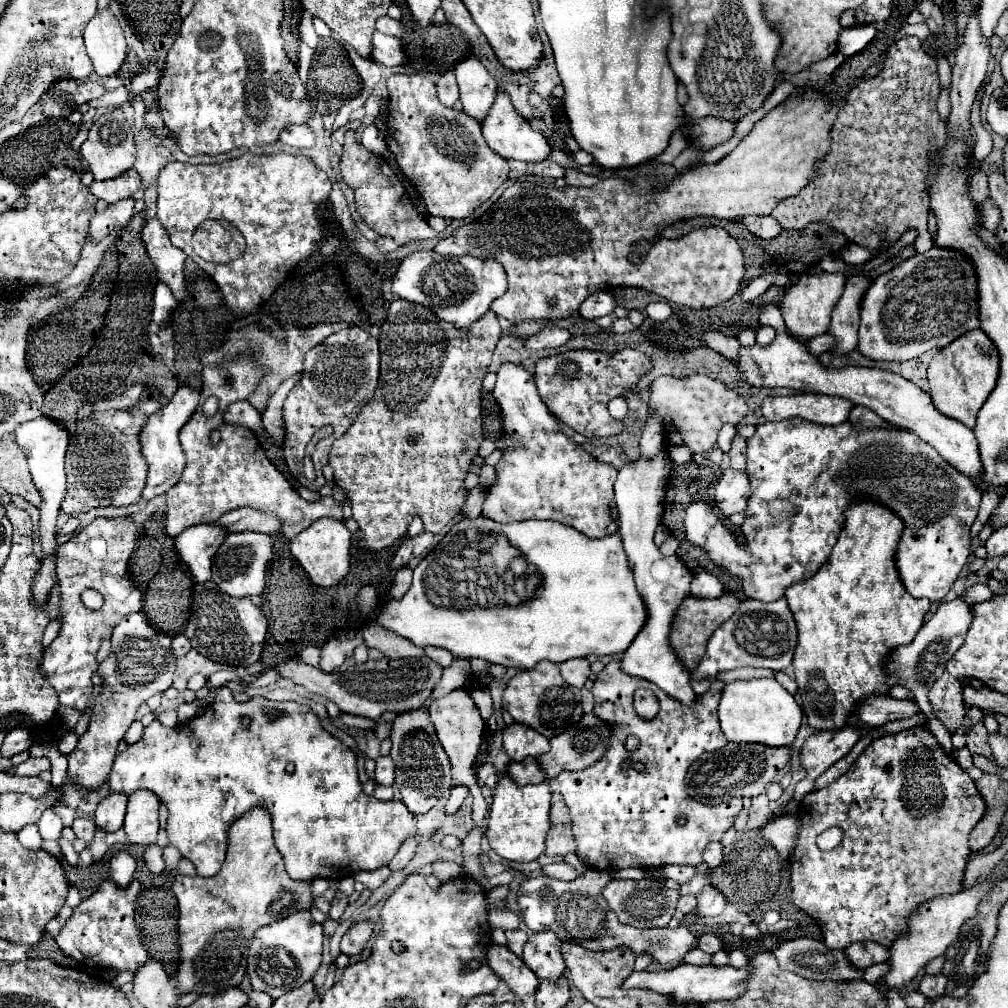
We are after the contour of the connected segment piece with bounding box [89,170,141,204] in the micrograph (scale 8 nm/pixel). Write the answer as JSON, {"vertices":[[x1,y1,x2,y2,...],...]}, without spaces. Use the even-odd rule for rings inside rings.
{"vertices":[[135,170,125,172,123,176,115,178,115,180,105,180,105,182,93,182,89,186,89,190,99,198,105,200,107,204,119,202,123,198,131,198,137,190,141,188,141,178]]}

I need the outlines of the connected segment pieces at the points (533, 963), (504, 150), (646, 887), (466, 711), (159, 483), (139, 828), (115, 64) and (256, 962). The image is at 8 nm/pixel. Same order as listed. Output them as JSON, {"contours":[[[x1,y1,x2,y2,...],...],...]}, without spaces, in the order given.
{"contours":[[[551,930,535,932,529,936,523,950,523,962,537,974,539,980,555,982,565,974,559,946,561,940]],[[499,92,499,96,495,98,495,104,487,116,487,120,483,120,481,124,483,128,483,136,487,140,487,144,491,146,493,152,497,152,501,158,505,160,521,160,521,162,543,162,551,148,549,148,549,142,545,140,545,136,537,130,533,130,529,126,529,122,519,116,509,100,509,96,505,92]],[[611,880,603,888,603,898,617,914,617,920,621,924,633,928,665,928,675,914,679,890,669,890,663,882,657,880]],[[457,688,443,698,431,700,429,716,431,716,431,722,437,730,437,738,439,738,441,746,445,748,445,752,449,756,453,784,455,786,465,784,475,794,475,790,479,790,479,786,477,786,477,780,473,778,471,770,473,770,473,762,475,762,475,756,477,756,477,750,479,750,479,742,481,742,481,736,483,736,485,722,483,722,479,710,475,708,471,696,463,688]],[[181,386,169,404,165,404,161,410,157,410,155,414,151,414,147,418,147,422,141,430,141,436,139,436,141,438,141,452,149,464,147,486,143,490,145,500,153,500,155,496,165,494,175,482,179,482,179,476,185,468,183,448,179,444,179,430,189,422,189,418,197,410,197,404,199,404,199,392,189,386]],[[137,790,129,796,123,830,131,842,143,846,155,842,159,830,157,810,159,810,159,798,153,792]],[[109,8,97,10,85,28,85,46,99,76,111,76,119,70,127,54,127,42,119,20]],[[309,910,287,916,271,926,261,928,249,946,247,972,255,990,267,992,271,998,279,998,291,988,299,988,309,982,321,966,323,956,323,926,313,922]]]}

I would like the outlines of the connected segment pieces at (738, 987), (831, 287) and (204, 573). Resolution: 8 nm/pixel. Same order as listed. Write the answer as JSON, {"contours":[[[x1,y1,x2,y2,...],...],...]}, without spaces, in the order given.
{"contours":[[[679,964,665,972,633,972,627,978,627,984,623,988,645,988,653,990,657,994,675,996,677,1000,699,1000,701,1004,713,1002,713,1000,733,1000,735,996,743,994,747,980,747,968,735,970,731,966,691,966,691,964]],[[843,272,803,274,801,280,795,286,791,286,781,300,781,312,785,318,787,330,799,338,805,338,805,340,825,334,829,328,829,322,831,322,831,312,833,312,835,304,839,302,839,298,843,296,845,280,847,280,847,276]],[[197,524,187,528,175,538,177,552,181,560,189,566,197,582,211,580,211,562,217,548,223,544,227,536,227,528,219,524]]]}

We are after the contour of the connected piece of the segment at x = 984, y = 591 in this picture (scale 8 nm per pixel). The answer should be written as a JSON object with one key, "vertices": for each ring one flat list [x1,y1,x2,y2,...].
{"vertices":[[973,586,973,588,965,590,961,596,967,596,967,600,973,600,973,604,975,604,975,602,991,600,993,598,993,592,989,590,989,586]]}

